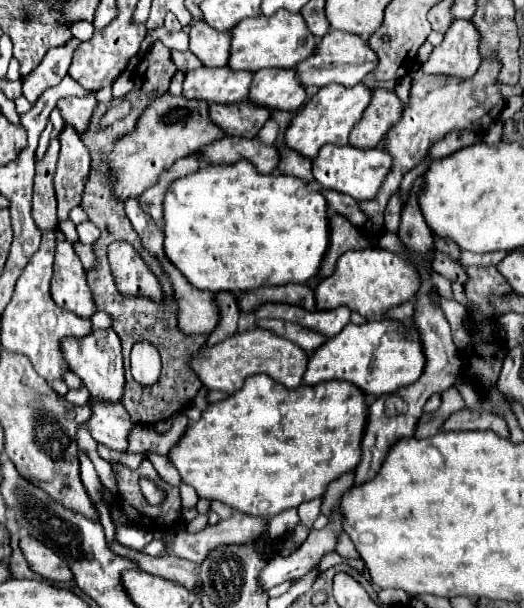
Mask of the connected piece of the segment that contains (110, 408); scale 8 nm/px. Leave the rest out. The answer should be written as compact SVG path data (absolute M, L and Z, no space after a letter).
M91 398L93 416L87 422L95 442L109 446L117 452L127 452L127 438L133 430L129 422L129 412L121 404L105 404L97 398Z

